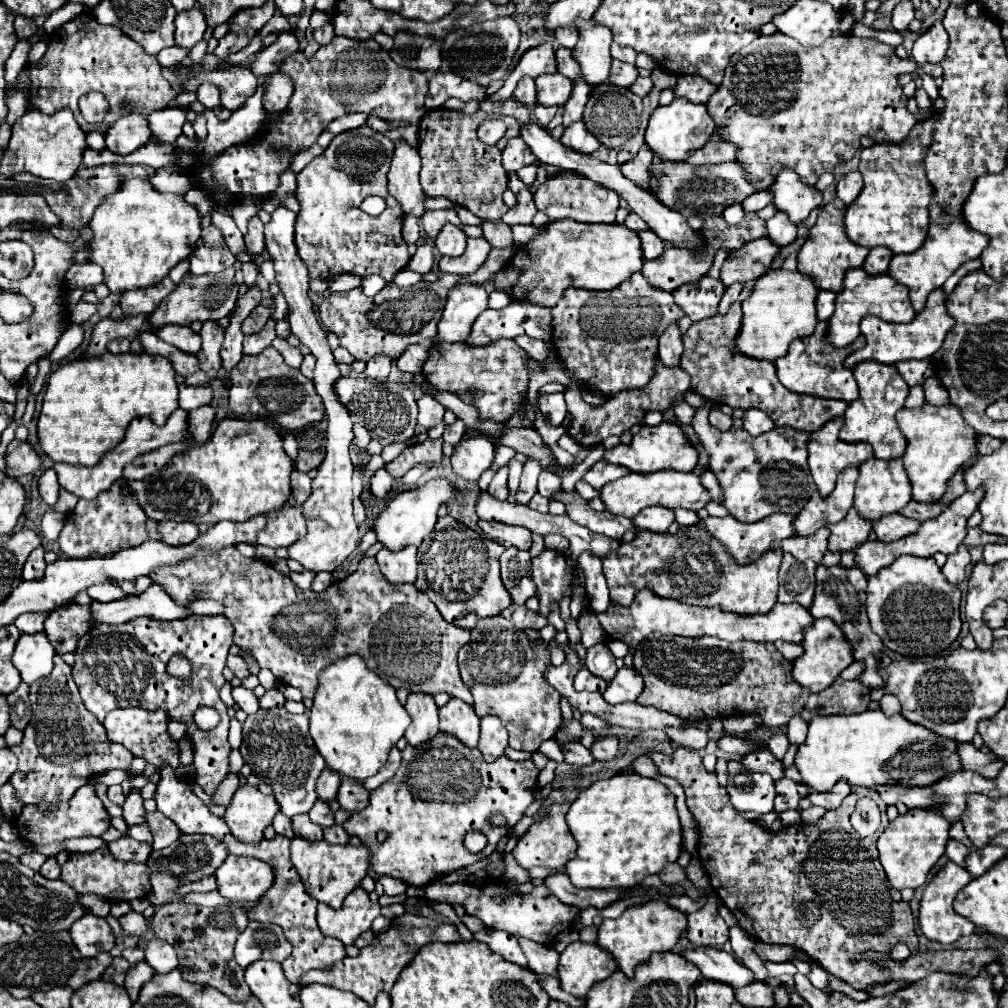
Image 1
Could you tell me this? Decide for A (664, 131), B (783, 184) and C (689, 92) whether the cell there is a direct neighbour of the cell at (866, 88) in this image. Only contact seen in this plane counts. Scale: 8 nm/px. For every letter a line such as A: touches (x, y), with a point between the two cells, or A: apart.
A: touches (711, 116)
B: touches (795, 173)
C: touches (712, 95)

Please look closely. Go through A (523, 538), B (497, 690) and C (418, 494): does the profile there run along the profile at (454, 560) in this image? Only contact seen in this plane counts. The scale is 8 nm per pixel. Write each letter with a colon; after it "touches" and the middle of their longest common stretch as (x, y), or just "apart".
A: touches (491, 538)
B: touches (484, 617)
C: touches (429, 534)

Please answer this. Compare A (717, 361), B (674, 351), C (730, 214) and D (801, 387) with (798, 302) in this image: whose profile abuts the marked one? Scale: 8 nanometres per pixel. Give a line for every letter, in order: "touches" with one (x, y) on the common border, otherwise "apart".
A: touches (737, 334)
B: apart
C: apart
D: touches (796, 339)

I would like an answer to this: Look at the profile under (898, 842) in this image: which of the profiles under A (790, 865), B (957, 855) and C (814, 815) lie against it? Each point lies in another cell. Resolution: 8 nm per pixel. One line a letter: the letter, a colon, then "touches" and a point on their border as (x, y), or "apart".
A: touches (881, 862)
B: touches (945, 845)
C: apart

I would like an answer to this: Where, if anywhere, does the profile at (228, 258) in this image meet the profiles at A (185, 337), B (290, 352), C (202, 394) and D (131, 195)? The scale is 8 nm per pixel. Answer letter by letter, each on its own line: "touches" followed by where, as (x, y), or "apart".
A: apart
B: apart
C: apart
D: touches (196, 243)

